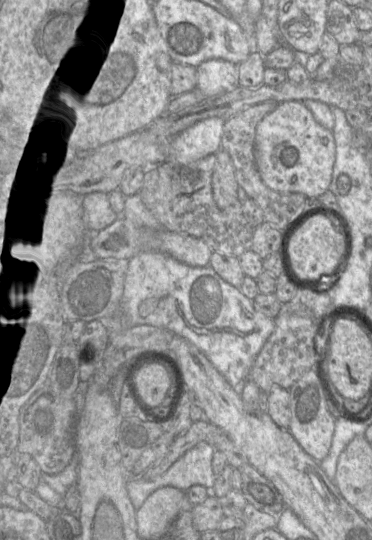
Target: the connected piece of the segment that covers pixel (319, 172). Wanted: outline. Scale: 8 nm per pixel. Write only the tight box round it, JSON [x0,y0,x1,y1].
[255,101,336,198]

